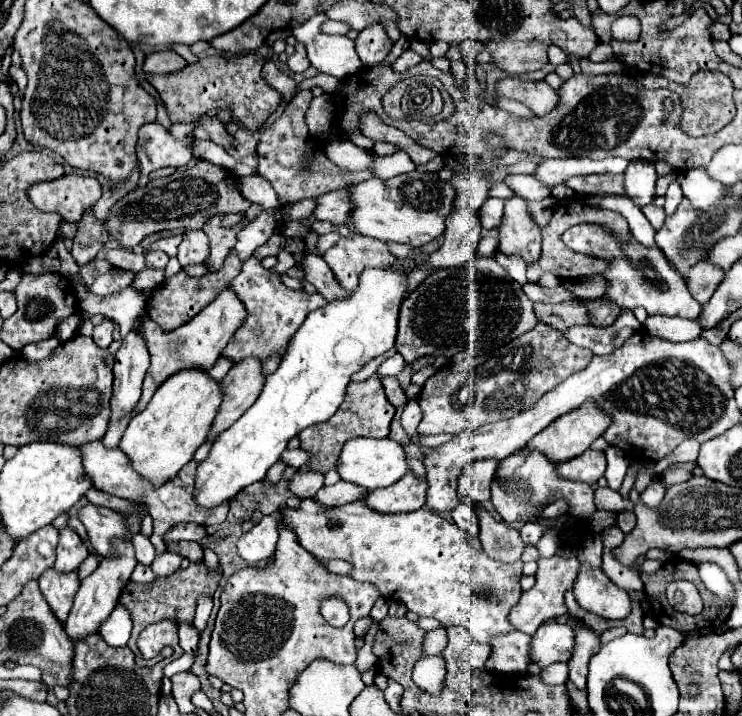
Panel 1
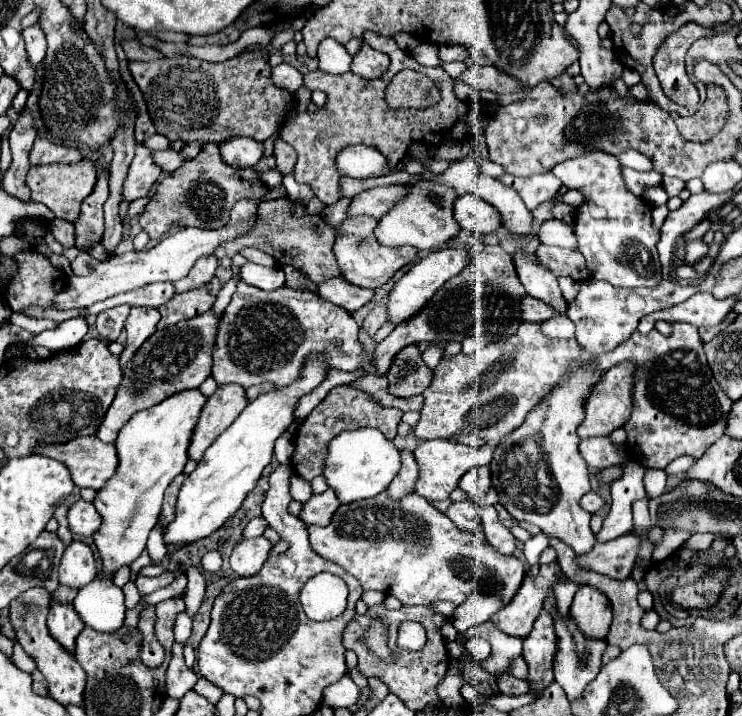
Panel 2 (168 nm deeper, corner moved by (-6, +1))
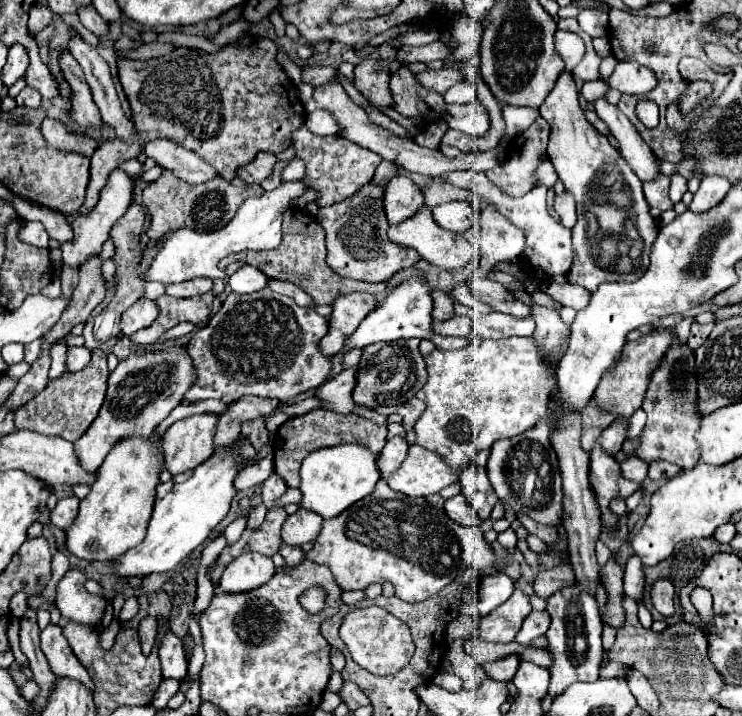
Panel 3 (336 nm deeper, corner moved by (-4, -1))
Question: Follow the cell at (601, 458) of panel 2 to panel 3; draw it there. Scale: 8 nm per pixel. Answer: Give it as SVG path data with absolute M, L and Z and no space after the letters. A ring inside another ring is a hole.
M618 418L600 434L598 440L604 446L604 450L608 450L610 454L616 454L622 448L624 440L628 438L628 424L630 424L628 418Z

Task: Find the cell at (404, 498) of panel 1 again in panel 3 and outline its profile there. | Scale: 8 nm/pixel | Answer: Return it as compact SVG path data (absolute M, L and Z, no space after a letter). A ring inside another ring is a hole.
M394 436L386 442L386 446L378 458L378 468L380 468L382 478L388 478L388 474L392 470L396 470L396 466L400 466L406 452L408 452L408 444L402 436Z

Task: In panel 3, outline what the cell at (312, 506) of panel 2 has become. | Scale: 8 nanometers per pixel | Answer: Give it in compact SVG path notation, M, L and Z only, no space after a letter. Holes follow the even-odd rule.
M298 510L288 516L282 524L282 542L288 546L302 546L306 542L314 542L316 534L322 528L322 518L308 510Z

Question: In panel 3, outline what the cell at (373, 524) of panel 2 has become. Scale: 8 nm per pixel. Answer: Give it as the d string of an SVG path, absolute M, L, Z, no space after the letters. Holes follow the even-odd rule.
M378 480L372 494L352 504L348 510L344 510L344 514L324 520L320 534L314 540L314 548L306 554L306 558L316 564L328 566L336 578L336 584L342 590L364 590L372 582L388 580L392 582L395 595L406 602L422 602L434 596L470 566L476 566L478 570L500 570L496 554L490 550L484 540L484 534L478 528L466 528L456 524L452 518L446 518L444 508L432 508L426 498L412 498L394 492L384 480Z

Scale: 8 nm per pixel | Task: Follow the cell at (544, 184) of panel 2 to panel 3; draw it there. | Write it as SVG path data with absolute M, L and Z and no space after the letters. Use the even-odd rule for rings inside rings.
M472 170L452 171L445 173L443 176L452 185L468 189L474 196L478 196L480 200L492 204L502 216L506 216L516 228L520 228L526 236L526 246L518 258L518 264L524 268L524 272L530 278L536 278L538 282L552 278L556 274L566 274L572 266L572 240L570 240L570 230L560 226L546 208L546 190L544 186L536 186L532 188L524 198L504 198L504 194L500 194L498 186L492 186L492 182L488 182L484 172L473 172Z

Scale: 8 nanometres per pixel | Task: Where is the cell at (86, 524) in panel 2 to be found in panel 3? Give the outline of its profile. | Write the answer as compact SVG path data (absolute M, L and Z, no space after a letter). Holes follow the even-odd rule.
M76 496L58 500L56 508L50 510L50 522L52 522L54 526L66 530L66 528L74 522L74 518L76 518L76 514L78 514L78 502L80 502L80 500L78 500Z

